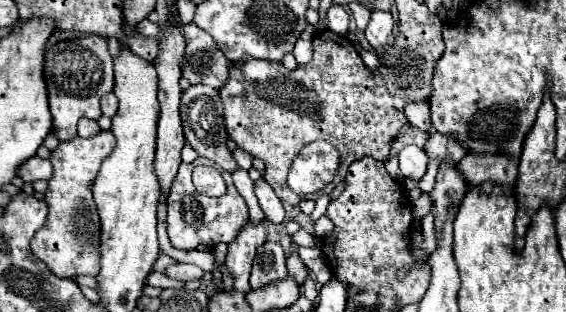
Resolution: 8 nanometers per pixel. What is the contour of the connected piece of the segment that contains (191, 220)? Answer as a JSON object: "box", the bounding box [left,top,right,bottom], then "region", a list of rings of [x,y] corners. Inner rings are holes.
{"box":[167,162,249,250],"region":[[[183,162],[179,166],[179,172],[175,176],[175,182],[171,186],[171,194],[167,200],[167,234],[169,234],[173,248],[177,248],[177,250],[195,250],[199,244],[203,244],[207,248],[211,248],[219,242],[229,244],[237,236],[239,228],[243,228],[243,224],[249,218],[247,204],[245,204],[243,196],[237,192],[237,188],[233,186],[231,174],[221,170],[217,164],[213,164],[213,168],[217,168],[227,182],[227,194],[223,198],[209,198],[209,196],[199,194],[191,182],[193,164]]]}

